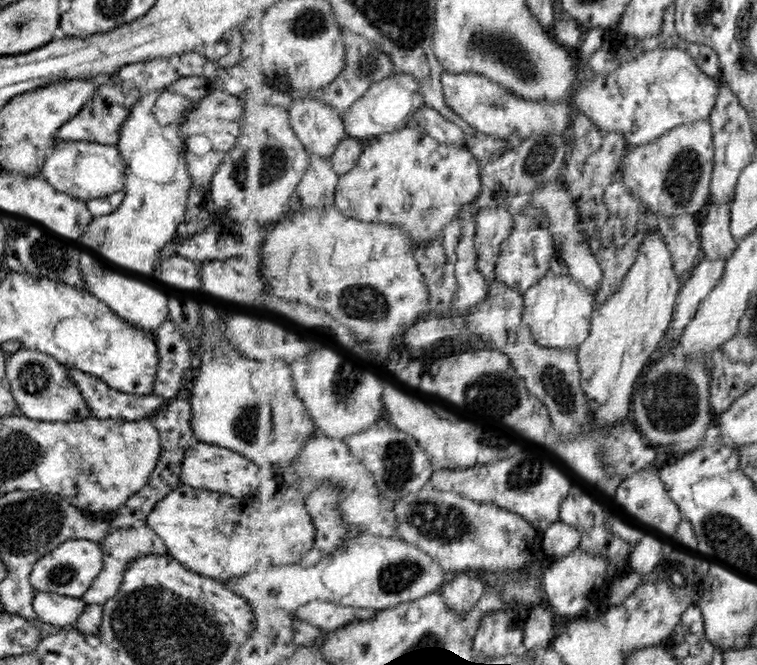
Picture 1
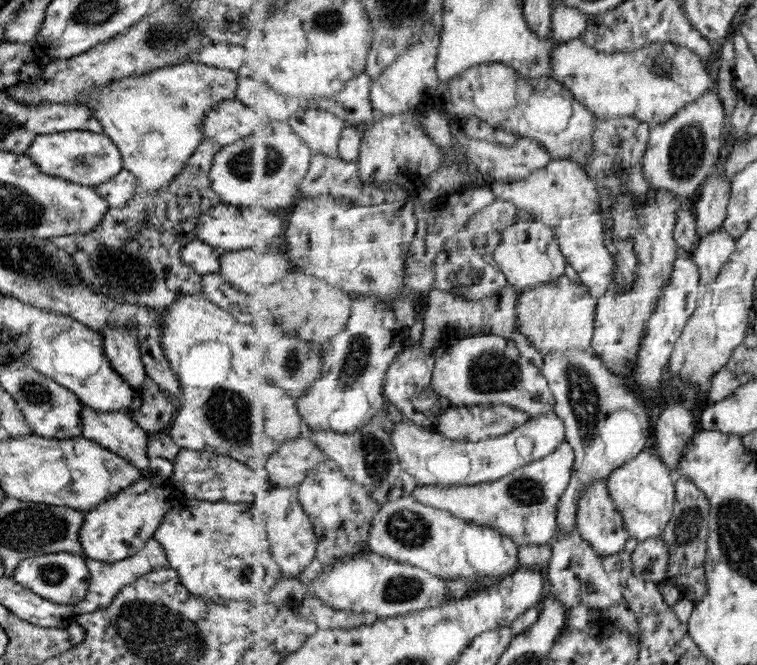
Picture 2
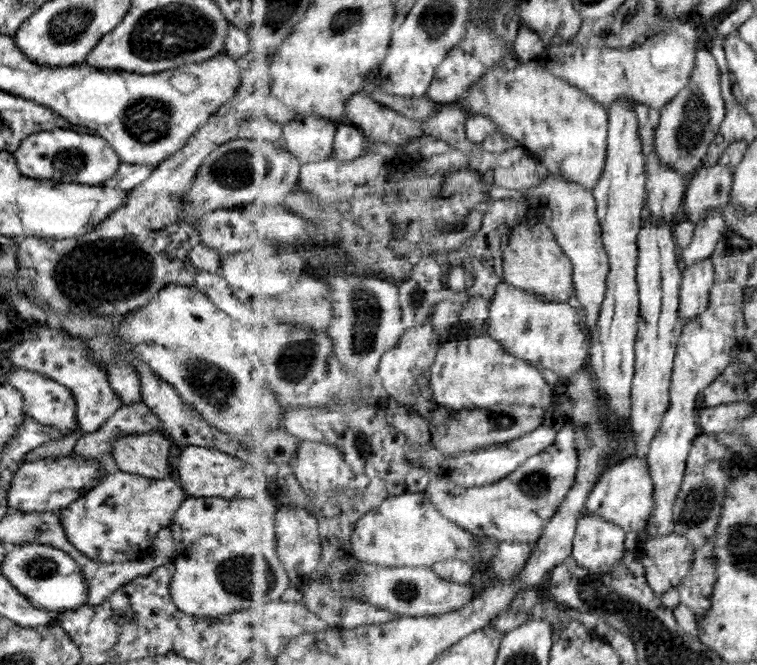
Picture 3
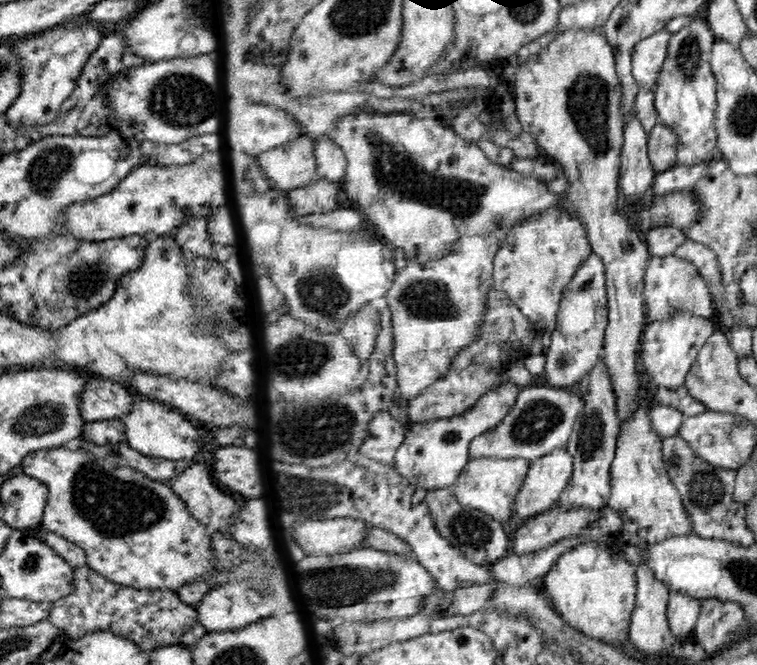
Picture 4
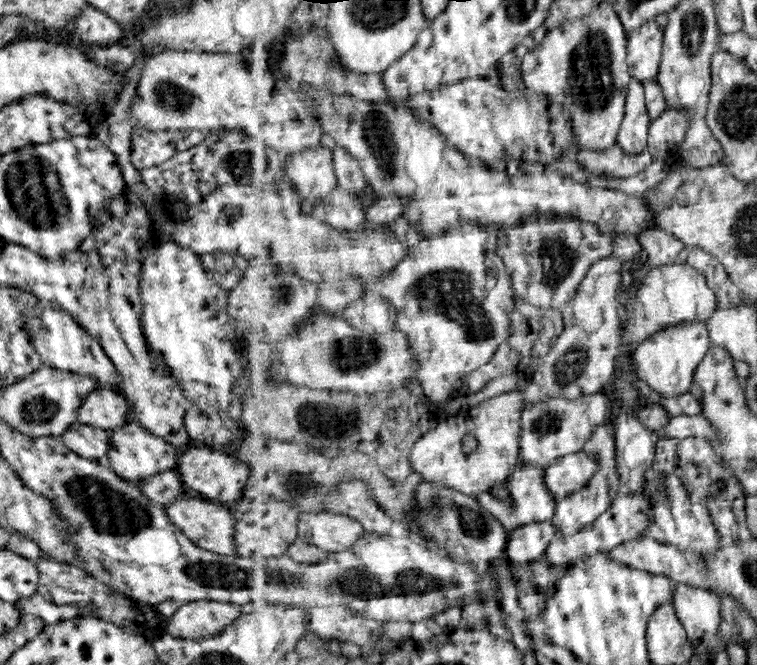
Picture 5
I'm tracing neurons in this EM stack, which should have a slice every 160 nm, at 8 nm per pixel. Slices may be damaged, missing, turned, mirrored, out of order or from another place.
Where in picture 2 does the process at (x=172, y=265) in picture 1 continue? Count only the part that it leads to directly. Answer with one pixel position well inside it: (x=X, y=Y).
(x=203, y=259)

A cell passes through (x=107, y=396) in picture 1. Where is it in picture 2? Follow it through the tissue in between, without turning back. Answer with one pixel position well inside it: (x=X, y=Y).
(x=113, y=431)

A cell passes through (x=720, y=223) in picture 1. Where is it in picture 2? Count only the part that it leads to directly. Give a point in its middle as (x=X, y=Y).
(x=714, y=252)

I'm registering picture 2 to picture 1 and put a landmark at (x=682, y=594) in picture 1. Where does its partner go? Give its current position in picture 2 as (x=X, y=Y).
(x=676, y=605)

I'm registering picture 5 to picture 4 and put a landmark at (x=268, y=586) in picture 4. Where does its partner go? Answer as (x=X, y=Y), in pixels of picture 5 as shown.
(x=245, y=590)

